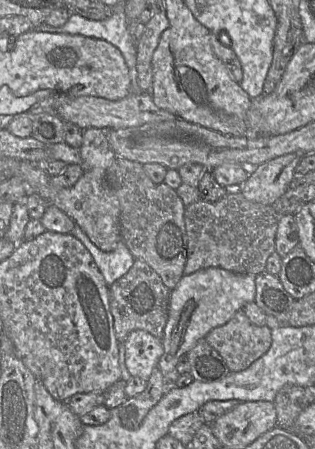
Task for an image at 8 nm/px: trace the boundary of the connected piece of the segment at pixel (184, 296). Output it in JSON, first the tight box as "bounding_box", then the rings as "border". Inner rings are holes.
{"bounding_box":[158,267,256,386],"border":[[[220,267],[201,269],[190,275],[184,275],[180,279],[170,293],[168,320],[162,339],[164,352],[158,362],[158,370],[168,380],[169,386],[174,383],[174,379],[178,376],[176,366],[180,357],[186,355],[198,341],[205,339],[212,329],[224,325],[237,311],[243,309],[246,304],[255,301],[255,294],[256,285],[254,275],[237,274]]]}

